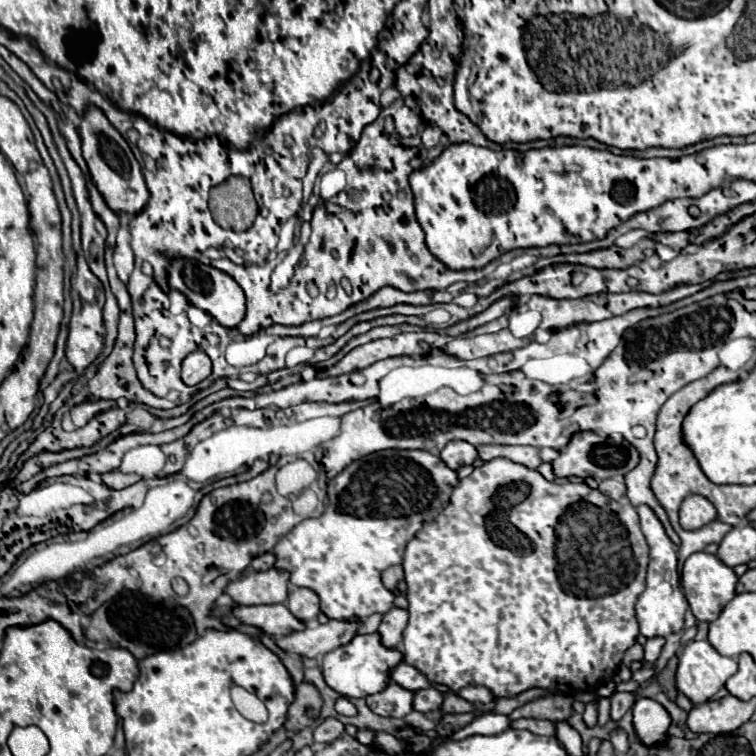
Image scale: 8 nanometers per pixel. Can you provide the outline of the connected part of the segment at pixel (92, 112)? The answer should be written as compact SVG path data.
M90 107L84 113L84 117L80 121L80 127L78 127L78 133L80 133L80 139L82 139L82 155L88 163L92 181L96 183L96 187L98 187L100 195L104 197L106 205L116 215L134 217L134 215L142 213L148 205L150 191L146 187L142 167L136 161L128 141L122 139L122 135L118 135L118 131L114 131L112 123L96 107Z

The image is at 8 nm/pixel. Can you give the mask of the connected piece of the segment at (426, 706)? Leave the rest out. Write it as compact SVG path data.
M436 687L422 689L422 691L416 691L416 697L414 697L414 709L420 711L420 713L438 711L440 705L442 705L442 701L444 701L444 695L442 695Z

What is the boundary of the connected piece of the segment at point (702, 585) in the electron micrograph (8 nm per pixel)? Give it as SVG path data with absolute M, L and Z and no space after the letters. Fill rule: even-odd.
M706 551L692 553L682 567L682 587L686 593L686 599L690 603L690 609L698 621L714 621L720 611L726 607L726 603L736 595L736 583L738 575L732 567L724 565L716 555L710 555Z

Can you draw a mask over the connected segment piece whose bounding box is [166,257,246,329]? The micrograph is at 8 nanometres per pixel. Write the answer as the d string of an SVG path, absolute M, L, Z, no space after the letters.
M172 257L168 263L166 279L168 279L170 289L180 291L194 307L210 313L220 325L232 329L244 319L246 305L244 305L242 287L238 287L238 283L230 275L214 269L212 265L204 265L200 261L186 259L186 257Z

